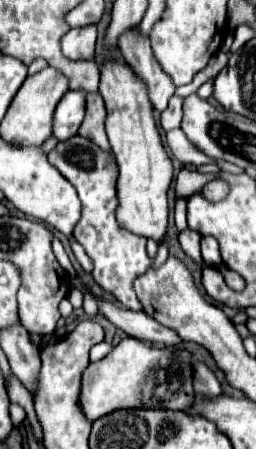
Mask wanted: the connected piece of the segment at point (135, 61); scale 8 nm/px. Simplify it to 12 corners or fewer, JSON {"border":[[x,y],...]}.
{"border":[[121,36],[121,56],[163,112],[175,84],[153,58],[149,38]]}

